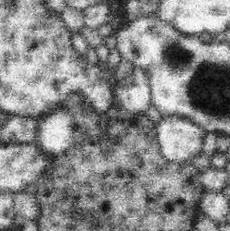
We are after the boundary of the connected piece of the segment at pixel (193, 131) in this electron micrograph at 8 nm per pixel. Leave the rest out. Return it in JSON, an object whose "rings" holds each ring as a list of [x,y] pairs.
{"rings":[[[161,115],[154,123],[154,138],[160,155],[169,160],[183,162],[202,149],[205,131],[185,115]]]}

